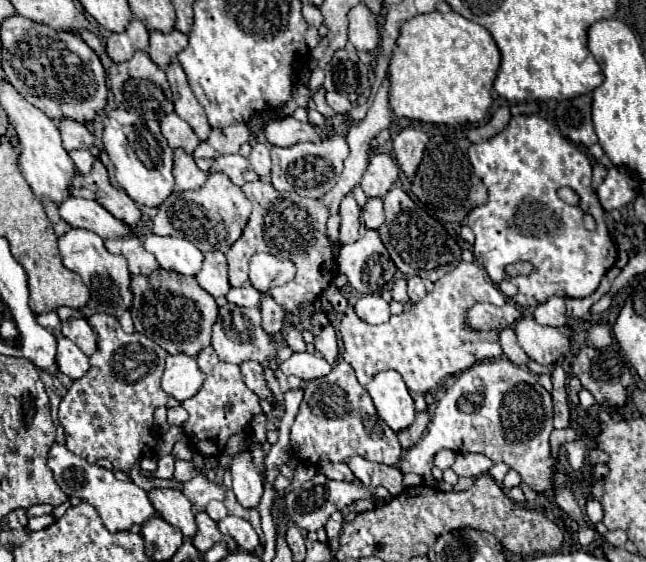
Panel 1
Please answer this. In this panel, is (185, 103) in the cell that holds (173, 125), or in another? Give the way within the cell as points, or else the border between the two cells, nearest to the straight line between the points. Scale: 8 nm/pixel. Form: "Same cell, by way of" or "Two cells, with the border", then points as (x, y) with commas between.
Two cells, with the border (174, 112), (192, 127), (201, 142)

